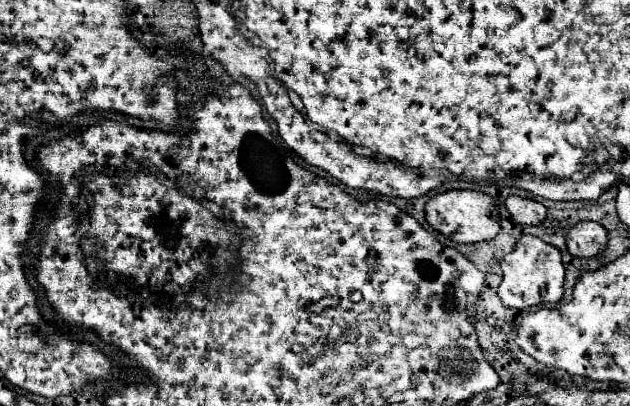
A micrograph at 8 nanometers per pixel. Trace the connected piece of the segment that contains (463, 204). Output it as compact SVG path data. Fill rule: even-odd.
M449 190L433 196L425 206L425 218L437 232L459 244L475 244L491 240L501 230L499 224L501 218L495 200L483 192L473 192L473 190Z

